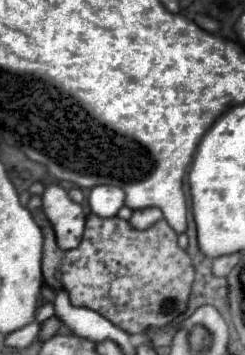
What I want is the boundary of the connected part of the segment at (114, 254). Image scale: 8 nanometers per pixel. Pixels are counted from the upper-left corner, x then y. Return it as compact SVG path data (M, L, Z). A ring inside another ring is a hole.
M32 197L26 207L40 225L44 235L44 255L42 255L44 281L54 291L60 291L62 287L68 293L70 303L74 307L92 309L126 333L146 333L150 329L168 327L180 315L178 311L168 315L160 311L164 301L168 299L176 301L176 309L186 307L190 287L194 281L194 265L190 255L178 247L176 243L178 235L170 229L170 225L164 219L160 219L146 231L136 231L130 227L128 221L120 217L102 219L90 213L86 217L86 229L78 249L62 251L56 245L50 221L42 213L40 197ZM122 275L134 279L136 293L132 301L128 301L126 305L114 305L108 295L110 283Z

